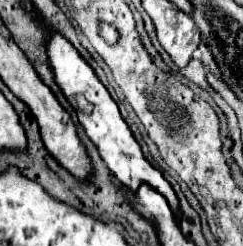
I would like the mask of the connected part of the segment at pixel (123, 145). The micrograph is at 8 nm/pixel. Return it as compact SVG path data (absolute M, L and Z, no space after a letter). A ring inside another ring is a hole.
M52 34L50 40L48 40L48 60L50 60L50 66L52 66L52 70L54 70L54 76L56 76L58 86L62 88L62 92L64 92L64 96L70 100L70 104L76 108L80 124L84 126L88 138L98 146L100 156L104 158L104 162L106 162L106 166L110 168L110 172L114 174L114 178L116 178L118 182L122 182L130 192L132 192L132 190L138 190L142 184L150 184L156 192L160 192L160 194L168 200L168 204L170 204L170 208L172 208L176 220L180 220L182 212L180 212L180 204L178 204L176 192L172 190L170 182L162 176L162 172L160 172L158 168L154 168L154 166L144 158L144 154L142 154L142 150L140 150L140 144L134 140L134 136L132 136L128 124L126 124L124 118L120 116L118 104L112 100L112 96L108 94L108 90L104 88L104 84L96 78L94 70L86 64L86 60L78 54L78 50L76 50L64 36ZM78 94L82 94L82 96L86 98L86 102L92 106L92 112L90 112L90 114L86 114L86 112L82 112L82 110L78 108L78 104L76 104L76 96L78 96Z

